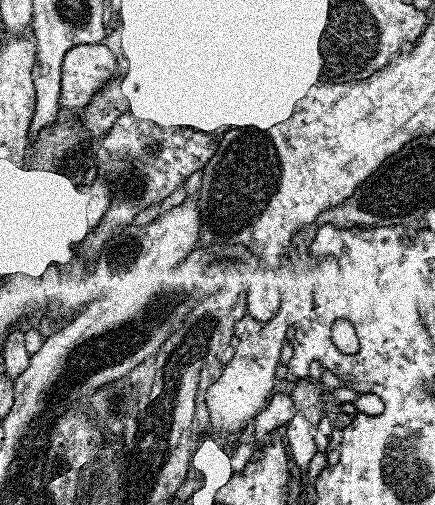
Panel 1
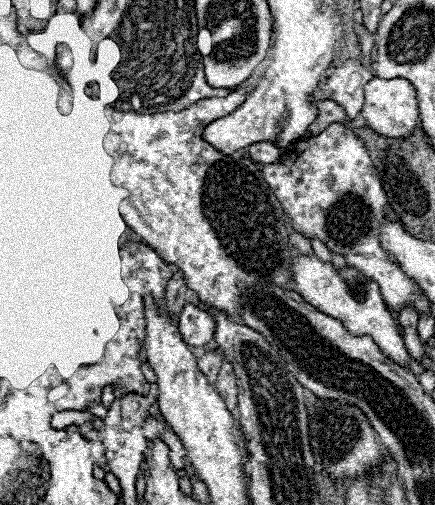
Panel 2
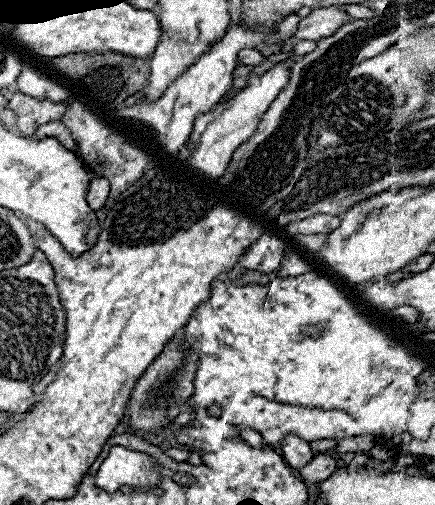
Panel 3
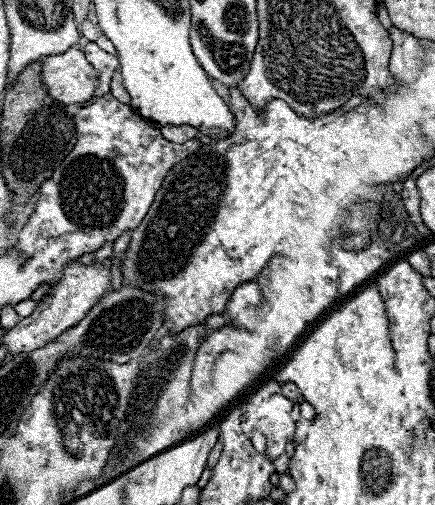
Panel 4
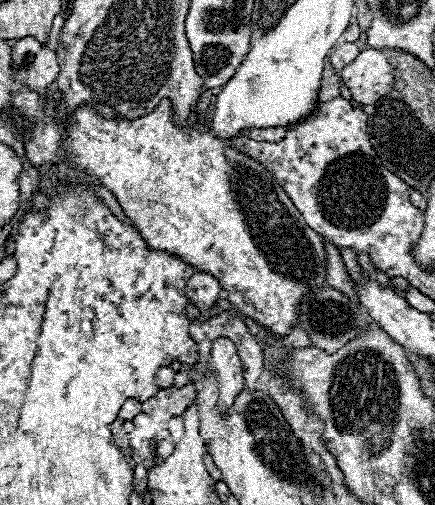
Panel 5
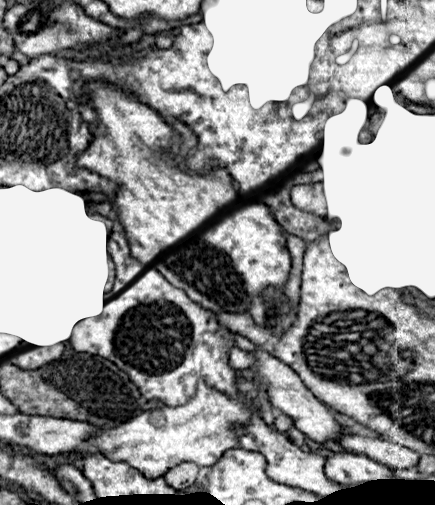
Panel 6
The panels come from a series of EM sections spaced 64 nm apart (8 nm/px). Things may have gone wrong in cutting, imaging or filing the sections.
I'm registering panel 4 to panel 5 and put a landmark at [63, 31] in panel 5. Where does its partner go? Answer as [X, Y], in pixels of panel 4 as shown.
[379, 33]

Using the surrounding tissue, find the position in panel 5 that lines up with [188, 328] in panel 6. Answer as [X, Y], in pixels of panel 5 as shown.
[346, 228]

